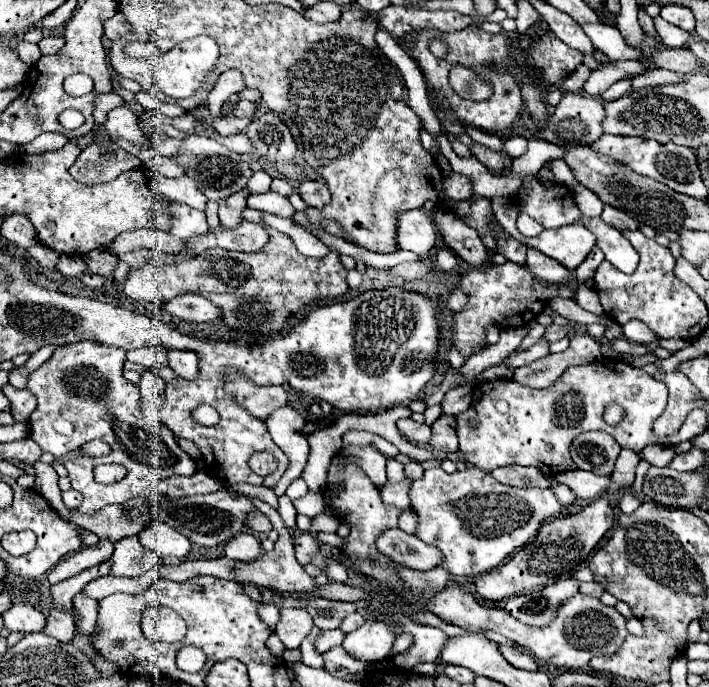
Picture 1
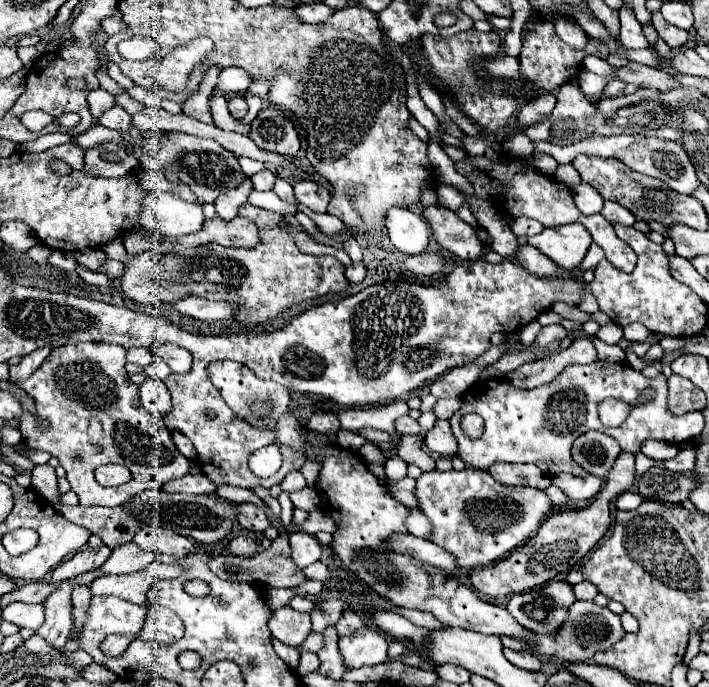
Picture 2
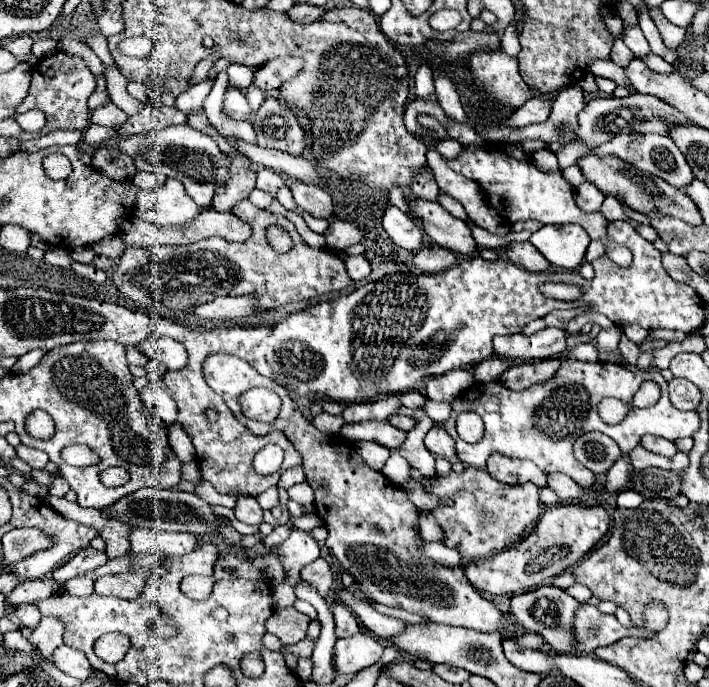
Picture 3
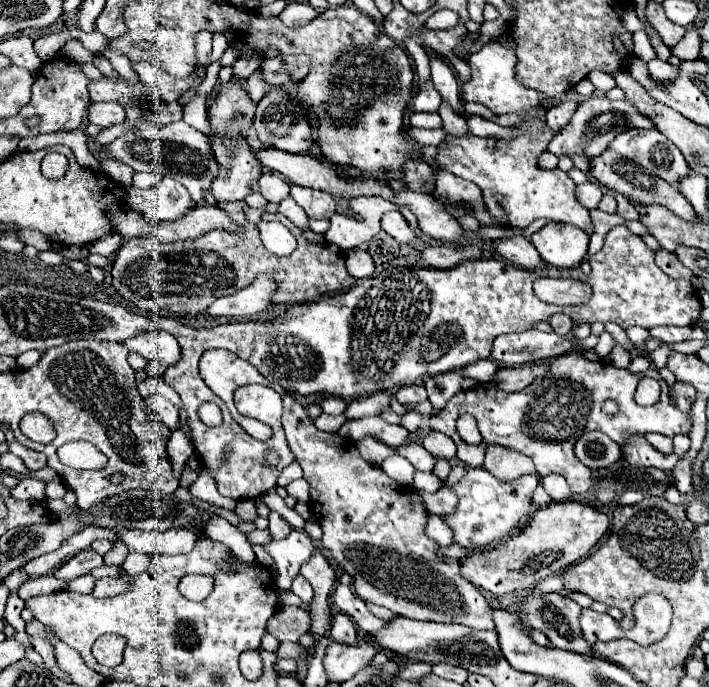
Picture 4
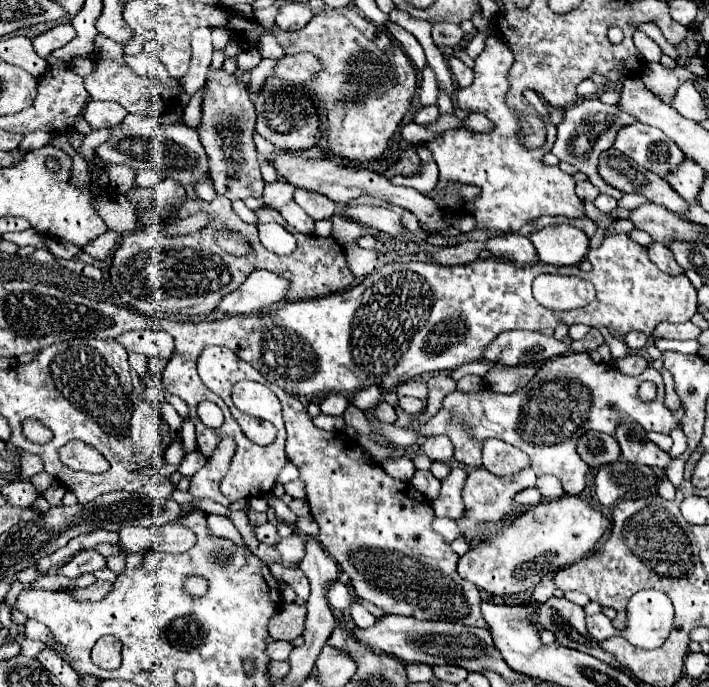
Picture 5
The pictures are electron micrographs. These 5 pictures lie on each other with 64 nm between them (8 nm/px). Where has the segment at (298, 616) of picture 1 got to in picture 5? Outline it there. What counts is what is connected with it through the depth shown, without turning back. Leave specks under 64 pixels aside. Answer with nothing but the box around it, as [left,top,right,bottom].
[270,604,306,640]

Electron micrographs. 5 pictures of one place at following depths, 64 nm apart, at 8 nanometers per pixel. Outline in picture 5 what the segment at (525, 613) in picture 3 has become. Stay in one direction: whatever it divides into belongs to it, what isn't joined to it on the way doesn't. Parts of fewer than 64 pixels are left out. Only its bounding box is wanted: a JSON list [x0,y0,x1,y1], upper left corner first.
[536,596,622,670]

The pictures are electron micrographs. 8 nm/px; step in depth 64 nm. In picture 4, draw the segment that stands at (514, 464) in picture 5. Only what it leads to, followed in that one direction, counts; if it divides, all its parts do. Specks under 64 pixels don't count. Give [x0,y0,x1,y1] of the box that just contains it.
[484,444,536,480]

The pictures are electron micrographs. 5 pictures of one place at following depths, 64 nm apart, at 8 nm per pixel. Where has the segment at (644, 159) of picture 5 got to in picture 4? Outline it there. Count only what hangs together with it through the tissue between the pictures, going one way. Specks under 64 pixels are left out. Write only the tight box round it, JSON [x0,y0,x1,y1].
[610,128,690,184]

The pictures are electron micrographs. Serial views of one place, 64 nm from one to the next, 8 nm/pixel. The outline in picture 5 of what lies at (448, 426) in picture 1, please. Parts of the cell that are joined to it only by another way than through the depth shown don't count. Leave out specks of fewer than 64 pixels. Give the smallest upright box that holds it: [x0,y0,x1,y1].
[422,436,452,462]

